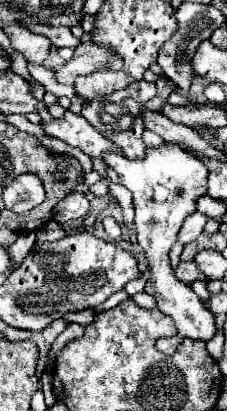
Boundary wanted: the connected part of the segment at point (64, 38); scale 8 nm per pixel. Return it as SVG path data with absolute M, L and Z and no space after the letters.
M26 18L26 24L30 26L32 32L36 32L36 34L46 34L46 38L50 38L50 42L52 42L54 46L58 46L58 48L68 46L68 48L76 50L76 48L82 44L80 38L72 36L70 28L64 28L64 26L58 26L58 28L56 28L56 26L42 26L40 22L30 22L30 18Z

